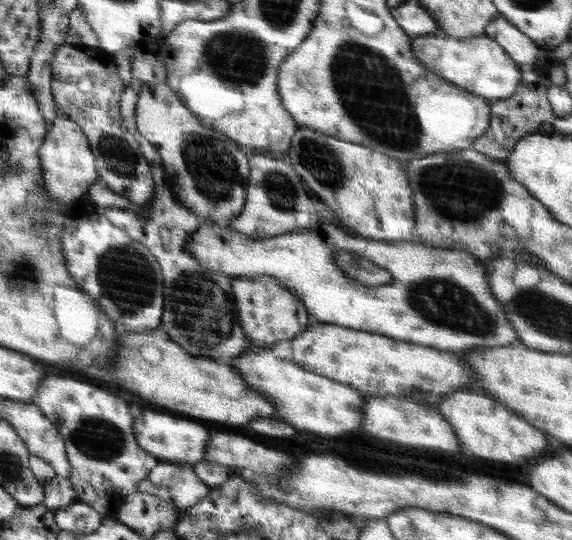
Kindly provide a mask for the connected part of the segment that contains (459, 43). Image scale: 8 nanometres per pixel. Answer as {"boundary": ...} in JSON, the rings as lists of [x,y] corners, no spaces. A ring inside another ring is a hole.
{"boundary":[[[437,30],[430,34],[412,36],[412,53],[428,71],[457,87],[495,101],[511,97],[523,73],[523,65],[513,61],[503,46],[485,35],[451,37],[443,30]]]}

